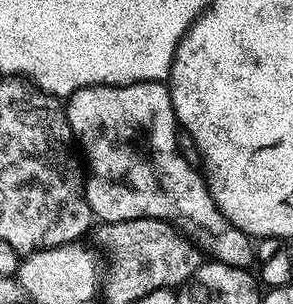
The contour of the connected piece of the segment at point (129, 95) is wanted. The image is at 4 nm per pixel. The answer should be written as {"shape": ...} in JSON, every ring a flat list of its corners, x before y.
{"shape":[[141,81,135,85,89,85,73,93,65,107,68,123,92,174,86,183,86,198,99,222,131,221,141,217,169,221,188,231,207,258,241,269,253,266,255,238,224,219,212,199,205,176,197,168,194,170,189,159,178,150,180,126,174,115,169,84]]}

